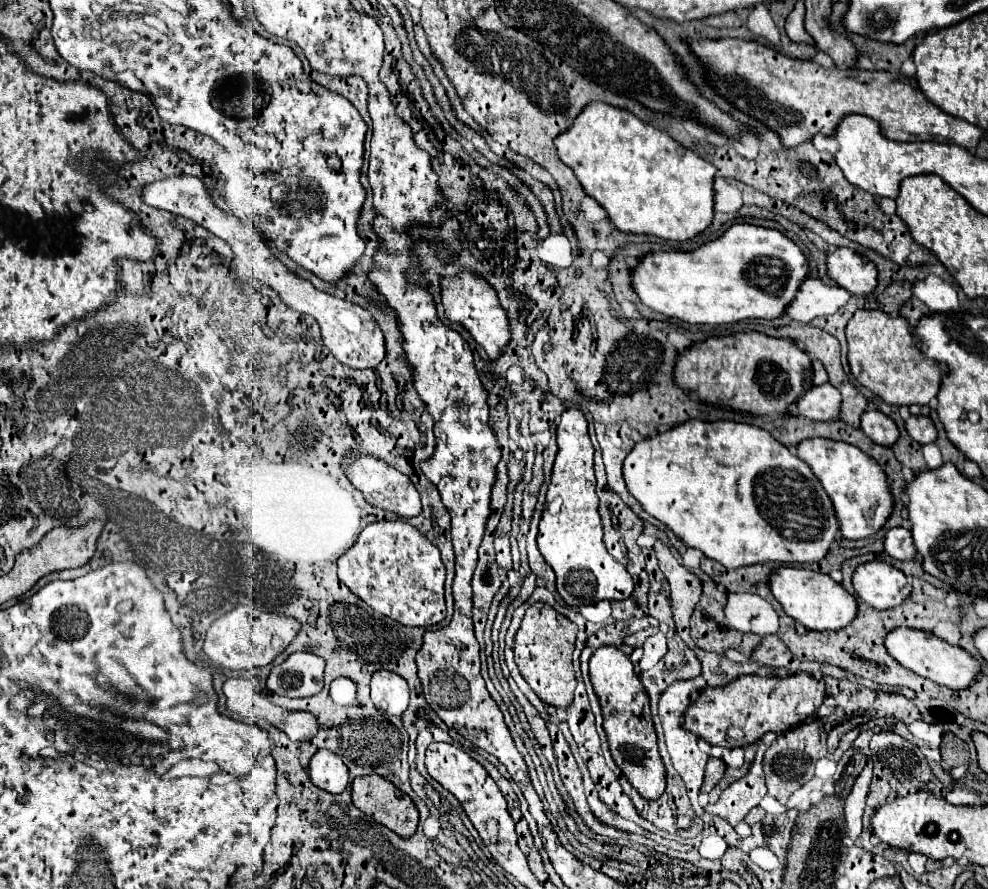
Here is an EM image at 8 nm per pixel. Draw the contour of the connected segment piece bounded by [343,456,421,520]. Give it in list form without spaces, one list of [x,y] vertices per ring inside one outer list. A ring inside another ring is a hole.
[[[359,456],[359,460],[345,460],[345,472],[351,480],[351,484],[363,492],[365,500],[371,504],[371,506],[377,506],[385,512],[395,512],[399,514],[401,518],[409,520],[413,516],[417,516],[421,512],[421,498],[419,498],[419,492],[415,490],[415,486],[411,484],[411,480],[401,474],[399,470],[395,470],[393,466],[385,464],[383,460],[377,460],[373,456]]]

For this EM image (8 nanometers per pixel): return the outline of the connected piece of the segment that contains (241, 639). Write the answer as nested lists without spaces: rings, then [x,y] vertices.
[[[237,606],[231,612],[219,616],[211,624],[205,636],[203,652],[209,656],[211,662],[227,670],[241,672],[241,670],[261,668],[273,662],[275,656],[279,656],[293,642],[297,632],[299,632],[299,620],[295,618],[249,608],[249,606]]]

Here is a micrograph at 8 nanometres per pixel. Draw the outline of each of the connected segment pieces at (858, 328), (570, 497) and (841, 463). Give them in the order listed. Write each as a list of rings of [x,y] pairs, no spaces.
[[[857,310],[847,328],[849,366],[855,380],[869,388],[883,402],[893,406],[929,404],[941,386],[941,366],[925,358],[913,344],[911,330],[905,318],[889,316],[881,310]]]
[[[569,408],[563,412],[557,426],[557,458],[553,464],[551,484],[541,512],[537,546],[545,562],[557,576],[557,592],[567,606],[593,604],[597,600],[625,600],[633,592],[633,578],[623,564],[615,562],[605,544],[601,518],[597,514],[595,474],[593,474],[593,444],[587,434],[587,420],[581,410]]]
[[[813,438],[797,444],[797,456],[809,464],[827,496],[833,500],[835,516],[839,522],[839,534],[849,540],[859,540],[875,534],[891,514],[893,500],[887,486],[883,468],[857,446],[847,442],[835,442],[829,438]]]

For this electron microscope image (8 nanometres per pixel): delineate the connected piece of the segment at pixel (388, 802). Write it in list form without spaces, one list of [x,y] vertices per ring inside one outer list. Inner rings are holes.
[[[371,774],[371,776],[365,776],[365,778],[355,778],[353,784],[351,784],[351,798],[353,798],[353,804],[361,812],[371,816],[375,822],[387,826],[395,834],[399,834],[403,838],[415,834],[417,822],[419,822],[419,812],[417,812],[413,800],[407,794],[403,794],[399,788],[395,788],[389,780],[377,776],[377,774]]]

